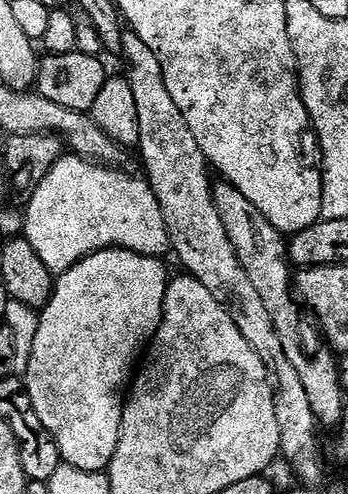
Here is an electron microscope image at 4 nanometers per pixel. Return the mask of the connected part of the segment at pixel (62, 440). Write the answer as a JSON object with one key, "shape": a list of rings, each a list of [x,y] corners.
{"shape":[[[98,250],[91,254],[89,258],[83,258],[78,264],[74,264],[55,279],[52,287],[52,295],[43,310],[39,311],[40,323],[38,324],[38,336],[34,336],[34,348],[30,352],[28,366],[22,371],[22,381],[28,390],[30,400],[34,404],[34,412],[38,412],[38,420],[46,424],[50,436],[58,444],[58,452],[61,459],[67,465],[78,468],[82,472],[94,472],[99,474],[107,471],[110,460],[114,456],[114,448],[118,448],[118,436],[120,435],[120,425],[122,424],[122,412],[126,401],[126,391],[134,377],[134,371],[145,353],[146,347],[151,343],[152,338],[158,332],[162,312],[164,311],[164,301],[170,281],[170,273],[163,266],[160,258],[151,258],[145,254],[135,254],[129,250]]]}

